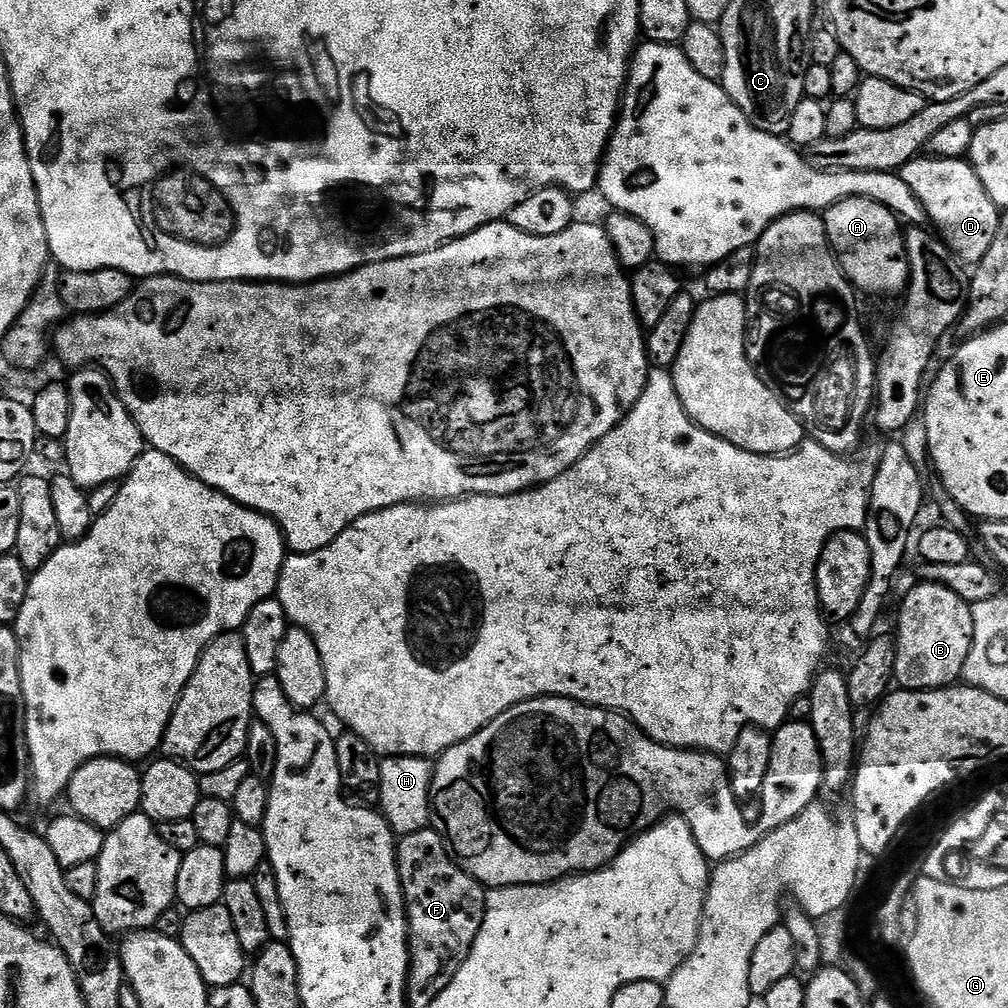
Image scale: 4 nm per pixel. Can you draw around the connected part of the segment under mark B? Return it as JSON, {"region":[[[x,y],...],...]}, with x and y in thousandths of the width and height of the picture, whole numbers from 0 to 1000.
{"region":[[[909,577],[898,589],[893,599],[893,612],[889,615],[888,678],[903,687],[921,687],[925,683],[947,680],[956,670],[965,637],[964,600],[950,593],[946,585],[938,585],[938,581]]]}

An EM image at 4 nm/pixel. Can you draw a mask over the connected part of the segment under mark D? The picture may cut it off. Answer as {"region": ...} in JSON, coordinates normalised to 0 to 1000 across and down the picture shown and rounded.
{"region":[[[924,153],[908,155],[891,168],[895,181],[907,188],[911,200],[915,200],[915,208],[919,208],[921,222],[927,227],[929,234],[937,239],[938,245],[957,264],[967,264],[974,256],[978,256],[978,248],[986,244],[986,232],[990,232],[990,224],[994,213],[993,207],[986,200],[982,200],[982,192],[974,186],[970,173],[966,173],[963,163],[959,158],[935,157]]]}

